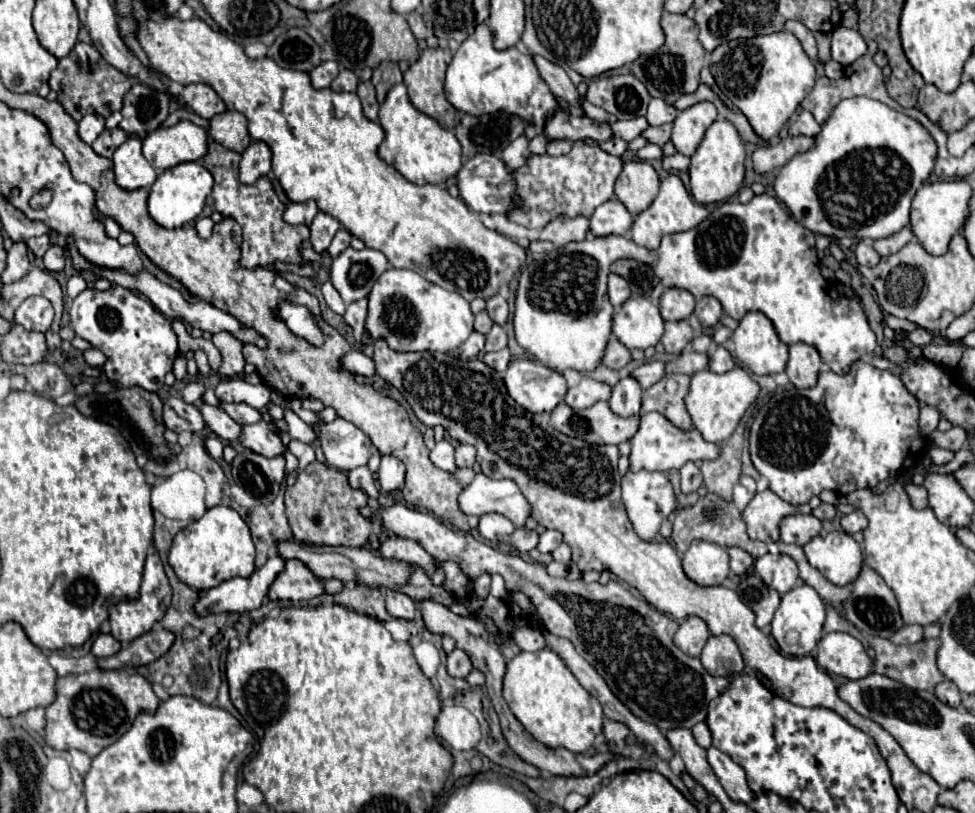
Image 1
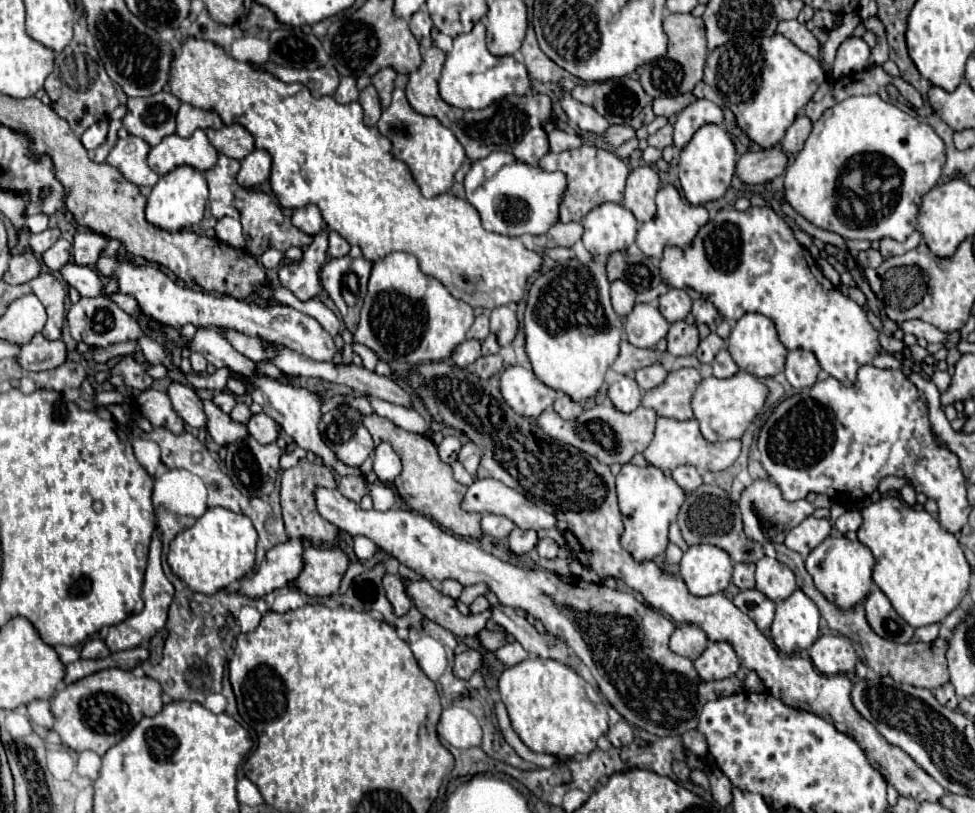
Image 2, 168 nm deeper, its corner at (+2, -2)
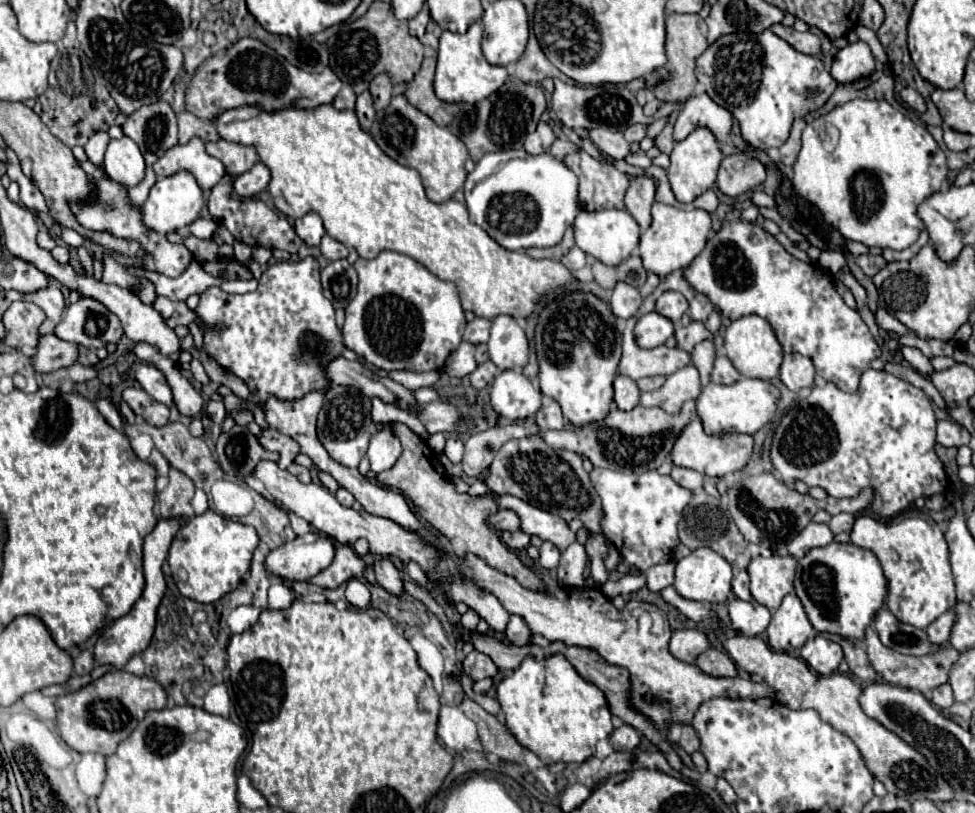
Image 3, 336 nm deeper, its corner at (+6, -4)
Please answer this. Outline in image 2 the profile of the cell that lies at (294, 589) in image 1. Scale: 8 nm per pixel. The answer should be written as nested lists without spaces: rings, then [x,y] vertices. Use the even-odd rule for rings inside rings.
[[[305,548],[305,566],[293,580],[293,586],[307,596],[331,596],[339,590],[339,582],[349,566],[349,558],[343,550]]]

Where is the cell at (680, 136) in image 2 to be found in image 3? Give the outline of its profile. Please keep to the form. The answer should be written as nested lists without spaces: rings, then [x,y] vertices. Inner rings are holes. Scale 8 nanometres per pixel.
[[[707,94],[693,96],[685,102],[683,110],[677,116],[673,138],[679,142],[687,138],[695,128],[709,128],[719,142],[725,142],[731,134],[733,114],[719,104],[715,104]]]

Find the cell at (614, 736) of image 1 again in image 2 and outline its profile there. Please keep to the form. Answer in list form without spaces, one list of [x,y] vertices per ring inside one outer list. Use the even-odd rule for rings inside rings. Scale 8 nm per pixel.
[[[619,722],[619,724],[615,724],[615,726],[611,726],[609,730],[607,730],[607,740],[613,744],[613,746],[617,746],[617,748],[621,748],[621,746],[629,746],[631,742],[633,742],[633,730],[631,730],[631,726],[627,724],[627,722]]]

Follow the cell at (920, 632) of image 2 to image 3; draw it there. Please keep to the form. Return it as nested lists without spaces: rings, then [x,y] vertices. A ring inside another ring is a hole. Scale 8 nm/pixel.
[[[949,610],[949,612],[941,614],[933,624],[929,624],[927,626],[927,634],[929,634],[931,642],[947,642],[949,640],[949,632],[951,632],[955,620],[957,620],[955,610]]]

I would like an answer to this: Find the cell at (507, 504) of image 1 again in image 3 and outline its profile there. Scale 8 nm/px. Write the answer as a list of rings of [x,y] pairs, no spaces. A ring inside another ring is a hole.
[[[499,496],[497,498],[497,504],[501,508],[511,508],[519,514],[521,518],[521,530],[527,532],[529,536],[539,536],[541,540],[549,540],[553,542],[561,552],[575,542],[575,532],[569,528],[569,524],[557,516],[557,514],[551,514],[551,512],[545,512],[545,510],[539,510],[515,496]]]

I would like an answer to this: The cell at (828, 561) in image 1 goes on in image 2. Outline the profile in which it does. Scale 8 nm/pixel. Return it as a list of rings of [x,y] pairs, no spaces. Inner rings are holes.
[[[841,534],[825,538],[805,560],[805,568],[813,576],[819,592],[827,600],[835,602],[839,608],[853,608],[859,600],[867,596],[867,592],[873,586],[871,580],[873,566],[875,566],[873,554],[861,542],[851,542]]]

